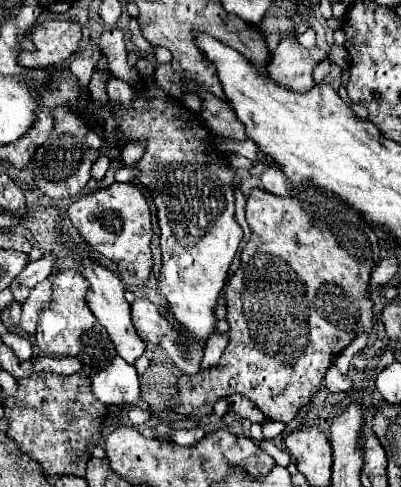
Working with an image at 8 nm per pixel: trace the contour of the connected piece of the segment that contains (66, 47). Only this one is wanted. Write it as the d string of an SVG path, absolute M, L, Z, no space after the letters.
M46 20L28 32L34 50L22 50L18 64L24 68L50 68L62 64L78 50L80 24L68 20Z

